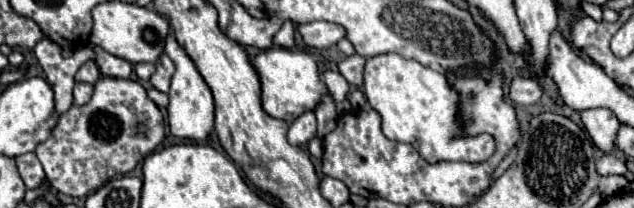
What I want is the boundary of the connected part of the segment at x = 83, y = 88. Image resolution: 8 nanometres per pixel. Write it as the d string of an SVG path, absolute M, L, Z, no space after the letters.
M77 82L75 84L75 90L73 90L73 96L75 96L75 102L73 104L77 104L77 106L87 104L91 100L91 94L93 94L93 84Z

